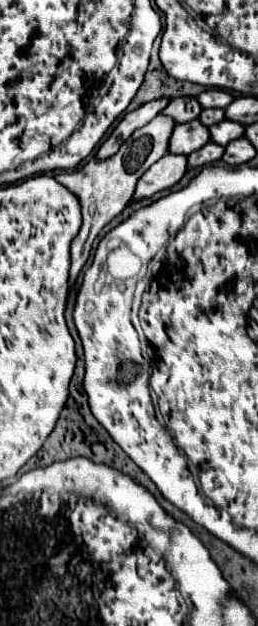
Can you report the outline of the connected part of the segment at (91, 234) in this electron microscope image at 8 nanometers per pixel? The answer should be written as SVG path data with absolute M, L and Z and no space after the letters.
M161 113L153 121L149 121L145 127L133 131L133 135L127 141L123 141L121 149L113 157L109 157L109 159L91 157L87 163L83 163L75 171L71 171L71 173L63 171L63 173L55 175L55 179L59 183L63 183L67 189L71 189L79 197L81 209L83 209L83 227L71 243L71 283L77 279L81 267L85 265L91 245L93 245L95 237L99 235L99 231L115 215L119 215L125 209L125 205L133 199L137 181L143 177L143 173L155 161L159 161L163 155L169 153L169 133L173 133L173 129L175 129L175 119Z

